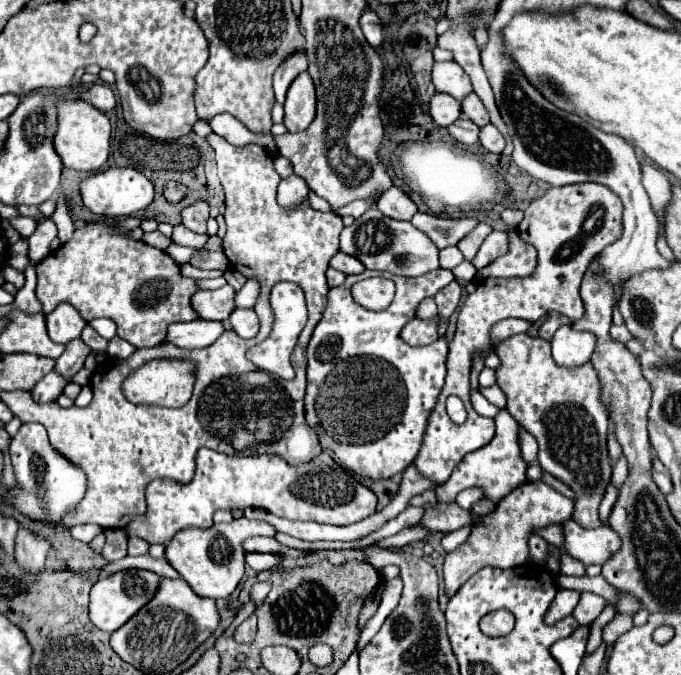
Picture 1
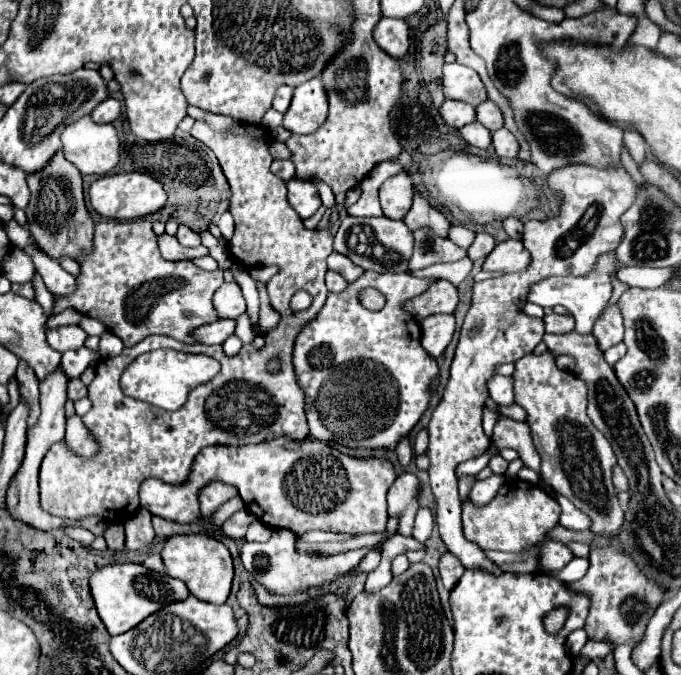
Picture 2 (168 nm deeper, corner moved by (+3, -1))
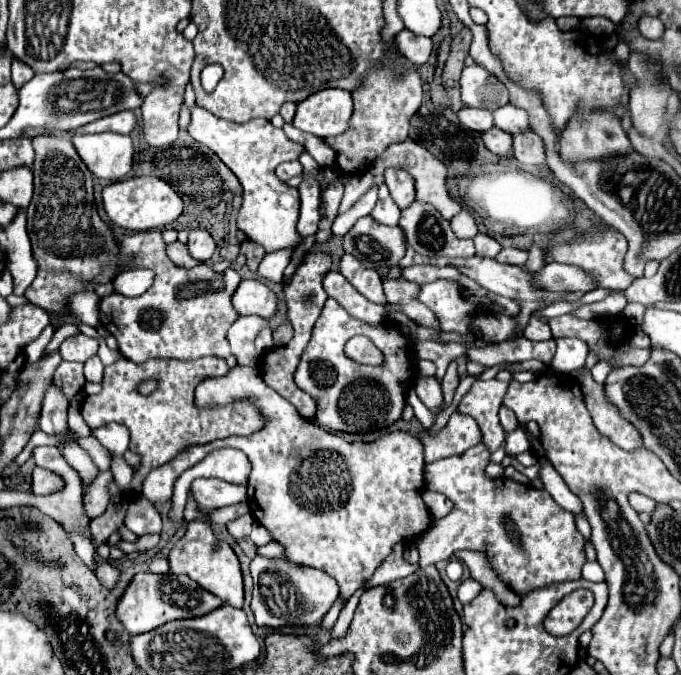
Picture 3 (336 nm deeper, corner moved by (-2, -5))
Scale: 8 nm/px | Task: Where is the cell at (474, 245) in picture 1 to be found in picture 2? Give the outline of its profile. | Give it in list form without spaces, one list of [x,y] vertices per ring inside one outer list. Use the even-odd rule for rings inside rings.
[[[451,226],[451,230],[449,230],[449,240],[453,240],[457,246],[461,246],[461,248],[469,248],[471,244],[473,244],[473,240],[475,240],[475,232],[473,230],[469,230],[469,228],[465,228],[465,226]]]

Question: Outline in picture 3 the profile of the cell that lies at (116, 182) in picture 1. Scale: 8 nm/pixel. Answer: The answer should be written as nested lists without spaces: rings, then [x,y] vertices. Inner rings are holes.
[[[142,176],[142,178],[128,178],[114,182],[104,188],[102,202],[108,218],[126,230],[132,232],[144,232],[144,230],[156,230],[172,224],[182,214],[182,198],[166,184],[164,180],[156,176]]]

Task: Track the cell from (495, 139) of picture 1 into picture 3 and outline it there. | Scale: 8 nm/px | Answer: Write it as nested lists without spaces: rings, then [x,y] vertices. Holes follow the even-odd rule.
[[[524,132],[514,136],[514,150],[512,150],[514,158],[522,164],[544,164],[546,162],[546,150],[544,150],[544,142],[538,134],[534,132]]]

